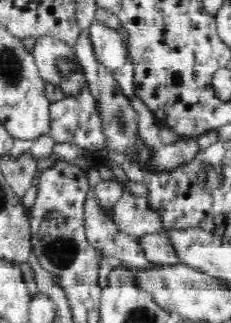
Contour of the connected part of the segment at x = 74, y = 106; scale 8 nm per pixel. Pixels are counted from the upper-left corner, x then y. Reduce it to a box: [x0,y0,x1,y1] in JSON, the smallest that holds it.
[48,88,101,151]

